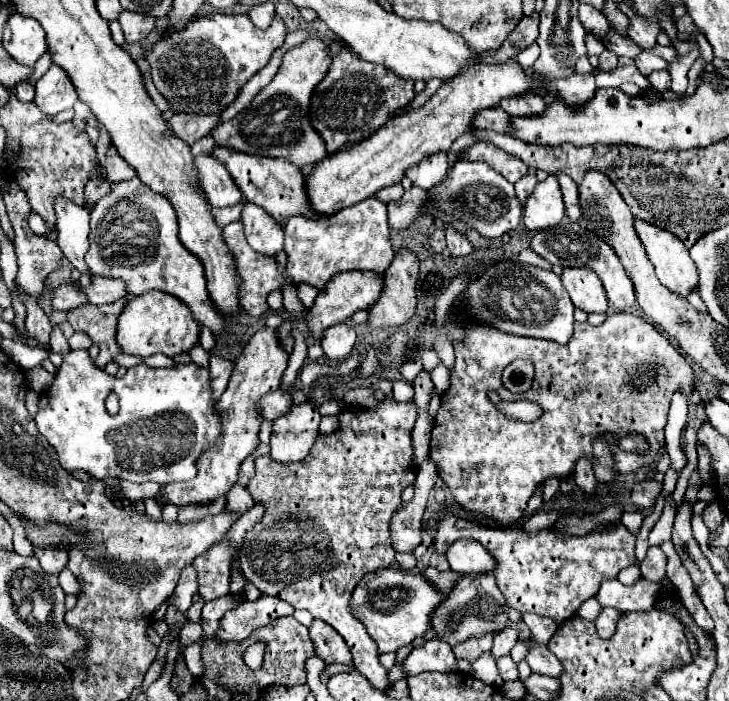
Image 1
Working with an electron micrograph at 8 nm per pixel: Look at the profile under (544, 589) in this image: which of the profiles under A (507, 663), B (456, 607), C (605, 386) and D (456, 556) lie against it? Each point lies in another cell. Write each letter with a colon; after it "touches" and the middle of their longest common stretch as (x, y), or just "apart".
A: apart
B: touches (500, 591)
C: touches (507, 525)
D: touches (479, 543)

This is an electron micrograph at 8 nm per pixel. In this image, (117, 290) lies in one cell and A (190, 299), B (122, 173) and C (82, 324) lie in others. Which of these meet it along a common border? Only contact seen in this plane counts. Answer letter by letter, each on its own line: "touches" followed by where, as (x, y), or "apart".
A: touches (115, 278)
B: apart
C: touches (107, 303)

